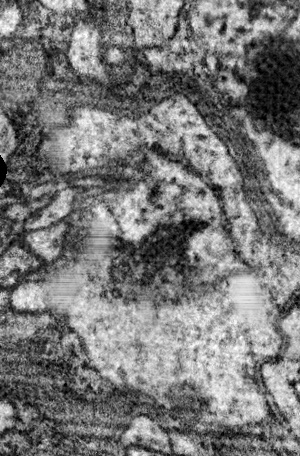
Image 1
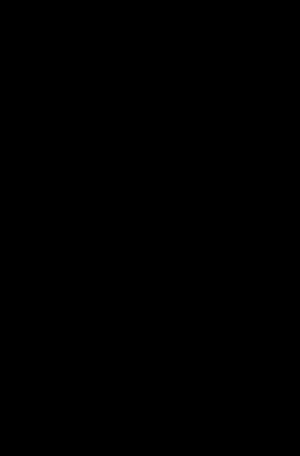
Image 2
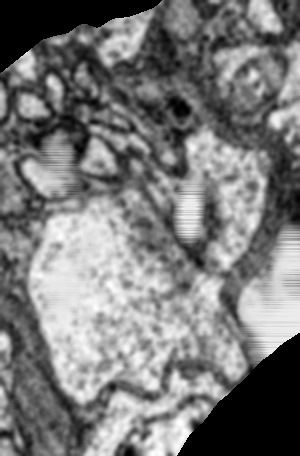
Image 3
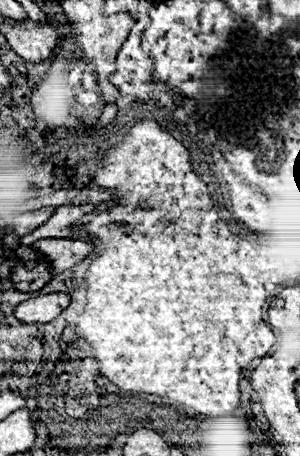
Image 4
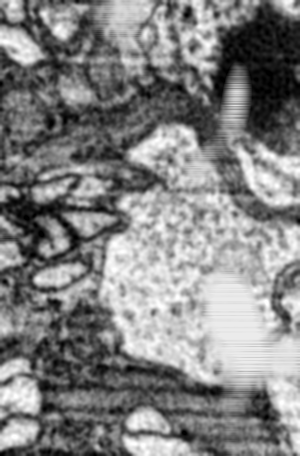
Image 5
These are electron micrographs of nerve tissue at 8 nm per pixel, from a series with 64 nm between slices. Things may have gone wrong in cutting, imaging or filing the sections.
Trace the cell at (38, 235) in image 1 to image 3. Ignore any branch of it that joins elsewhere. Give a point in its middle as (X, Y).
(95, 158)

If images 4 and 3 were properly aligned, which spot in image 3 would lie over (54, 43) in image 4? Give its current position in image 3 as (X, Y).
(273, 39)

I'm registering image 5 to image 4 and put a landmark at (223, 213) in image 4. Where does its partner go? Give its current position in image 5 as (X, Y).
(238, 193)

